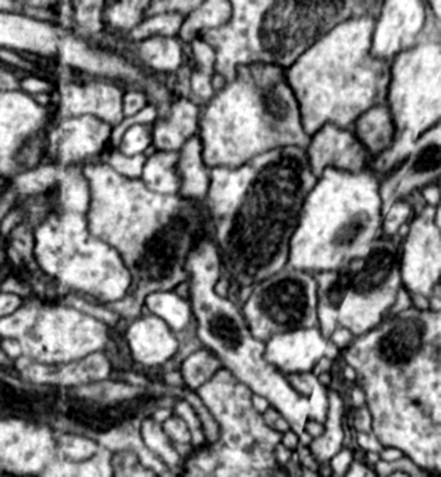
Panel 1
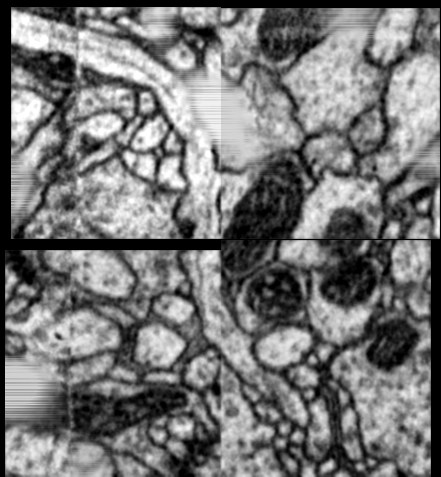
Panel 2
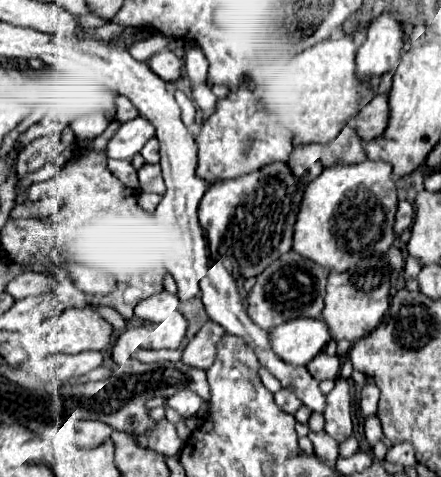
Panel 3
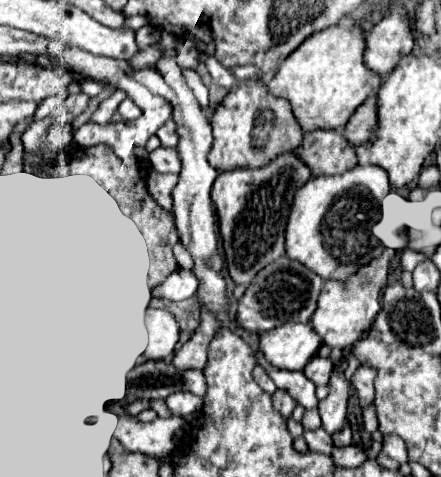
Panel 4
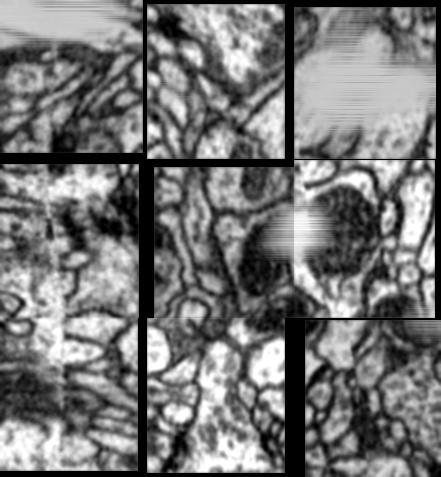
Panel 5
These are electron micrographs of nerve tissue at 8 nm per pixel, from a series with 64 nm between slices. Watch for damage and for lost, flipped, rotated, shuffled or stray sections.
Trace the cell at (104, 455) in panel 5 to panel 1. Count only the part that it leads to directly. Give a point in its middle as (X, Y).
(130, 475)

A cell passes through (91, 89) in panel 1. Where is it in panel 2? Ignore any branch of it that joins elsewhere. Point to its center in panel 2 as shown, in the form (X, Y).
(113, 96)

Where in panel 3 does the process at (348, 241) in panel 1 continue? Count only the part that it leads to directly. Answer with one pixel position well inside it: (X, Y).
(348, 213)

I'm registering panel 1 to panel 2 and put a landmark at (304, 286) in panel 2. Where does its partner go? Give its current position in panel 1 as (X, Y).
(310, 295)

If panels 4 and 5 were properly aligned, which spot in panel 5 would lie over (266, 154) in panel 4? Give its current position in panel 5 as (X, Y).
(260, 192)

